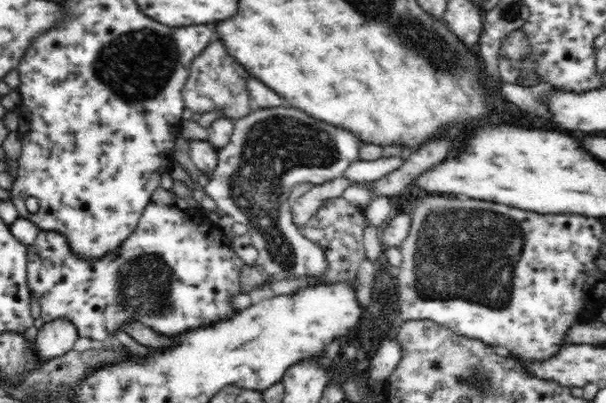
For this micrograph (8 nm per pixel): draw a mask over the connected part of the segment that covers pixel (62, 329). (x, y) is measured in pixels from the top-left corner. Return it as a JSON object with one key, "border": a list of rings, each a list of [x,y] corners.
{"border":[[[58,317],[50,323],[44,323],[38,330],[34,342],[35,355],[42,364],[52,361],[72,350],[78,337],[76,326],[66,317]]]}

